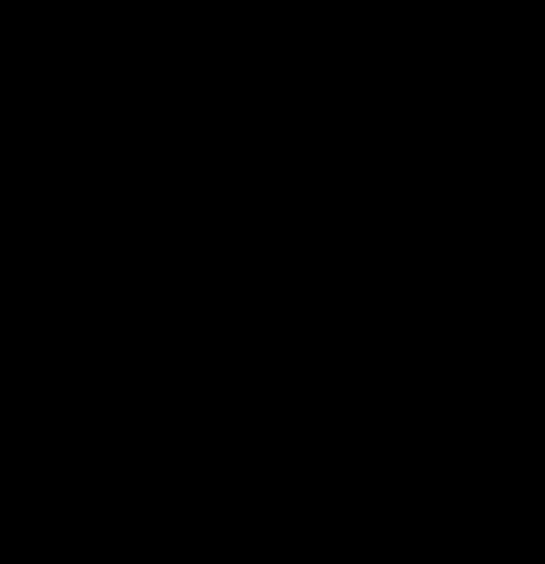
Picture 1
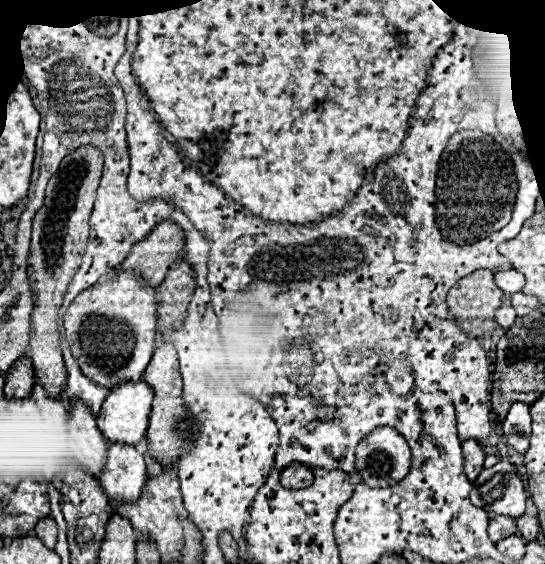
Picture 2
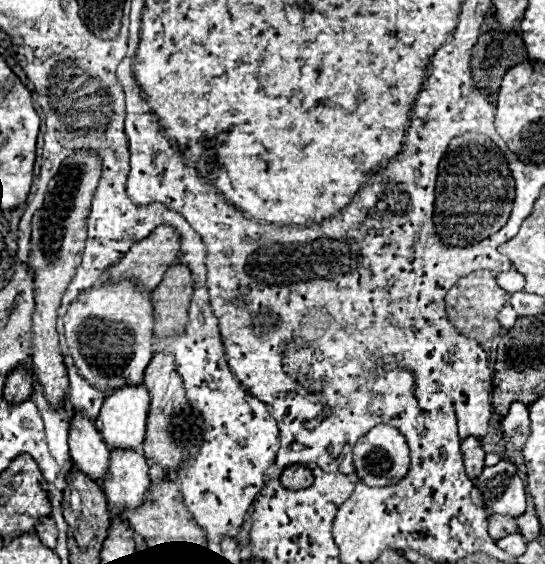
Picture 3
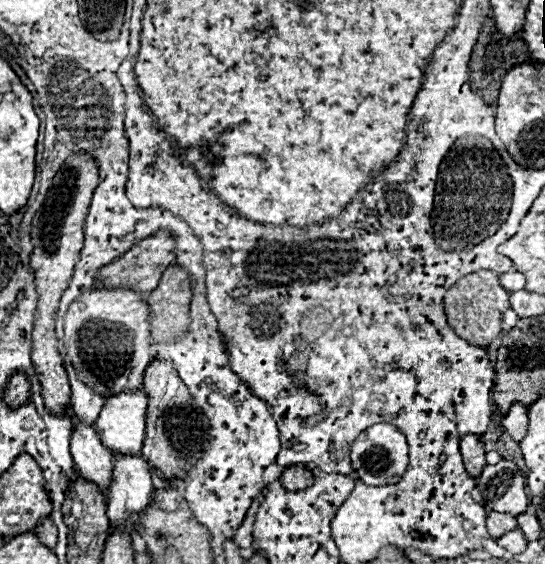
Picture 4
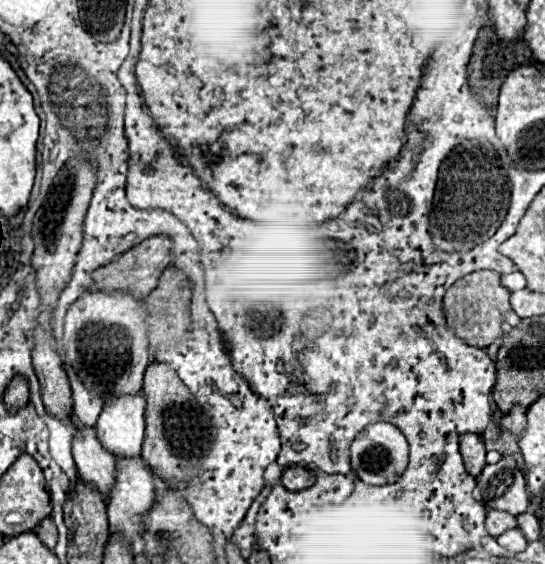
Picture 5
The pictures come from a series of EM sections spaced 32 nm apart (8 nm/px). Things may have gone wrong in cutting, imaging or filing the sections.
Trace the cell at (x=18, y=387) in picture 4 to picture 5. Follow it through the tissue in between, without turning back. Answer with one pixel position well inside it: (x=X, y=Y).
(x=16, y=399)

